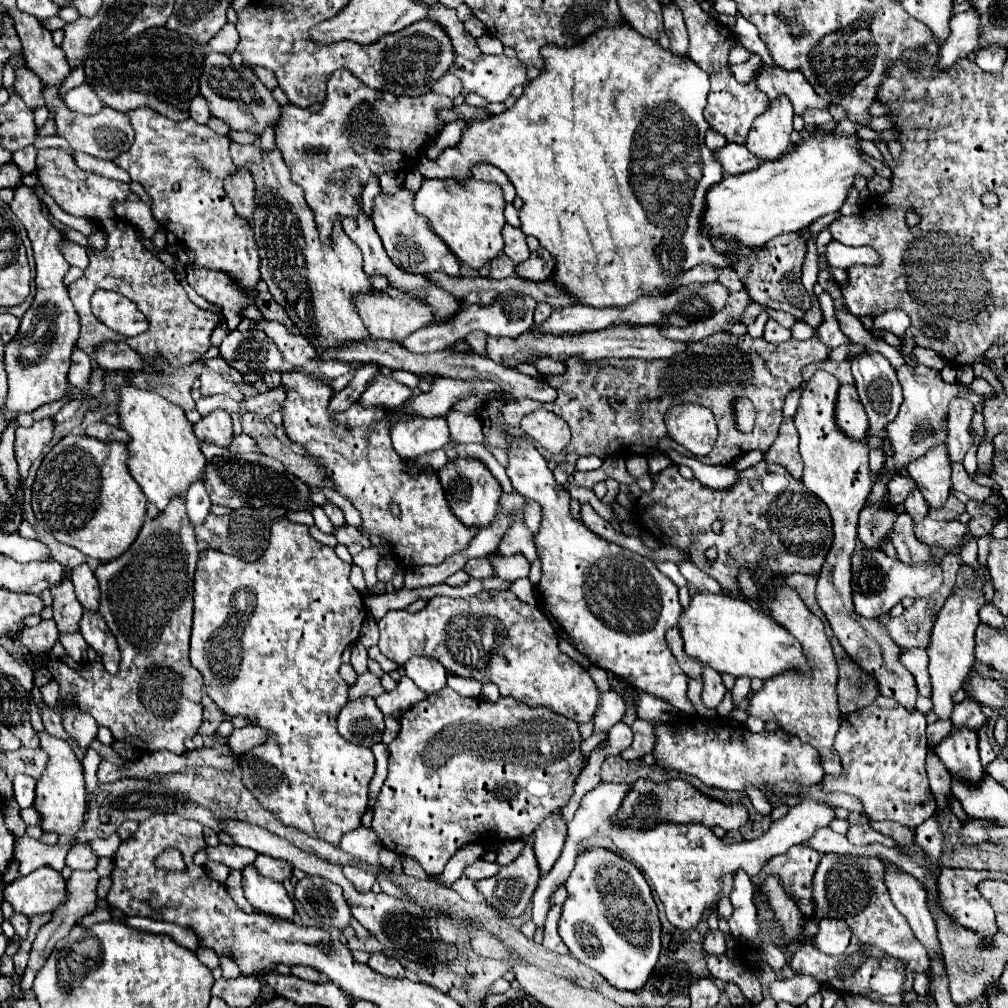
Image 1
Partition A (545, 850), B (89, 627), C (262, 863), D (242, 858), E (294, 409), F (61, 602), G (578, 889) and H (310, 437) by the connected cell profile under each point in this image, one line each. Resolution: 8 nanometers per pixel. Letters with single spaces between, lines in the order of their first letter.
A
B
C
D
E H
F
G

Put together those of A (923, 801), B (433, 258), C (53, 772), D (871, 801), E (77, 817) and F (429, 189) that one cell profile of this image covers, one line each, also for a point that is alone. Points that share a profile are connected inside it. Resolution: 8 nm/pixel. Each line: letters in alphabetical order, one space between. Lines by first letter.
A D
B
C E
F

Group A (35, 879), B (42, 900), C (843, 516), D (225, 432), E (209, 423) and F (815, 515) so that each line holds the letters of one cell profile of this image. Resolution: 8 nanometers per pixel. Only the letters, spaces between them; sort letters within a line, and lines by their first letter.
A B
C
D E
F

